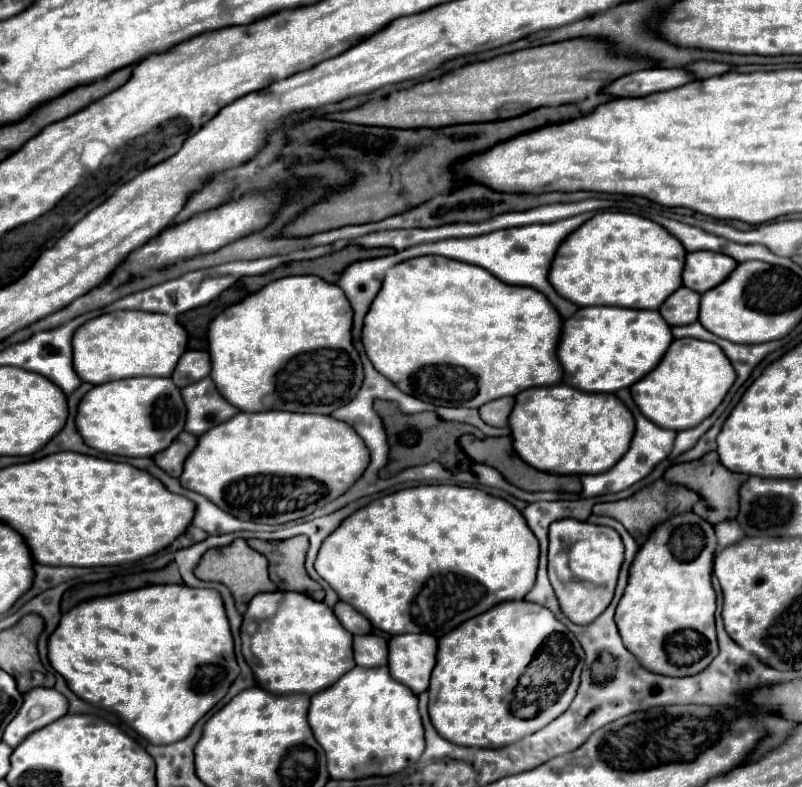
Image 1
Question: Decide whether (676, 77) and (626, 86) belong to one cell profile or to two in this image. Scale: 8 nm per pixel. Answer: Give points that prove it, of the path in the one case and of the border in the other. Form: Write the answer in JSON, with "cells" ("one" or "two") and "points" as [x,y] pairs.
{"cells":"one","points":[[633,83]]}

